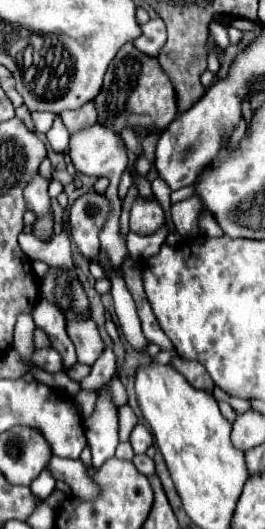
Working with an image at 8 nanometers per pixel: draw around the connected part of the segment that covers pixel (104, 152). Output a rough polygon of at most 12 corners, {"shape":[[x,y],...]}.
{"shape":[[101,126],[71,134],[69,158],[77,172],[109,178],[117,200],[127,152],[121,136]]}

